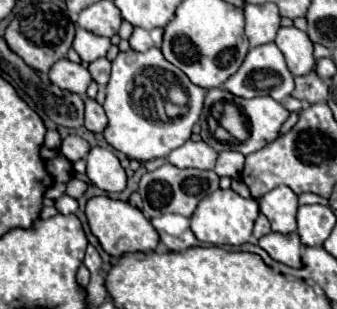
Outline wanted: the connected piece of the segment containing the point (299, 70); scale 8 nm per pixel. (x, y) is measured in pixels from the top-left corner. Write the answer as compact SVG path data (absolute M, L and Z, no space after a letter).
M290 26L290 28L280 28L276 36L276 46L286 58L288 70L292 76L306 76L314 70L316 60L314 60L314 44L308 38L306 32Z

